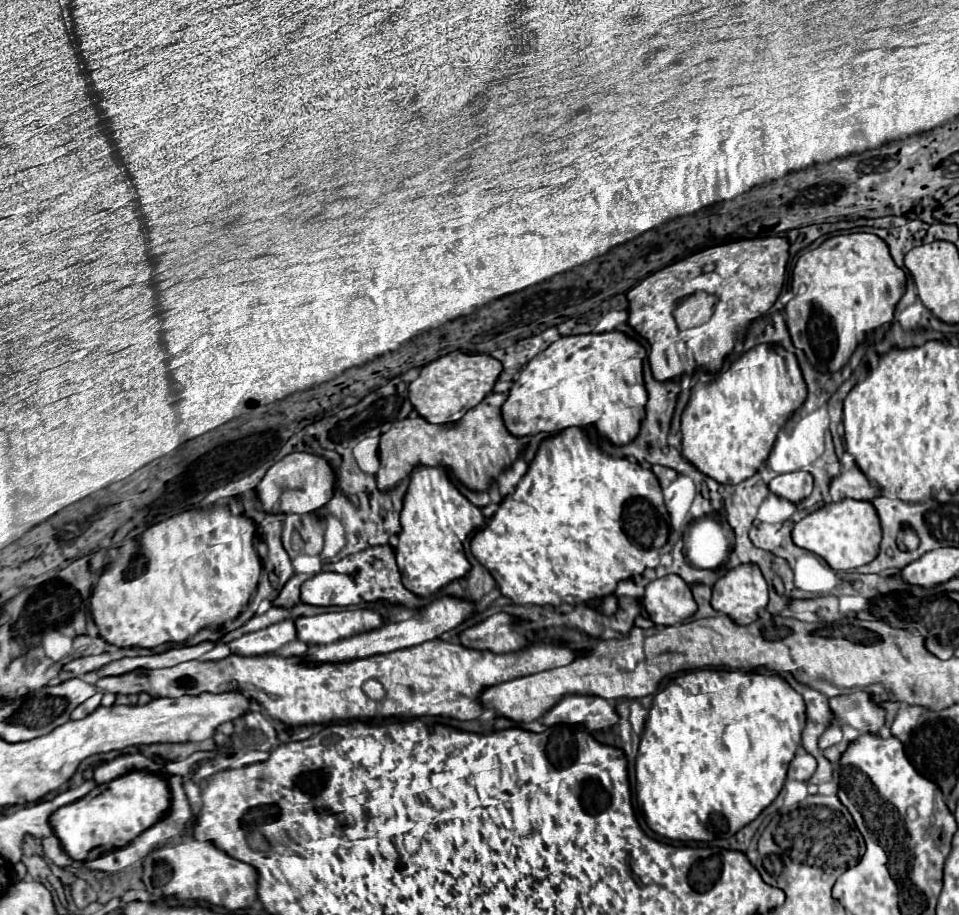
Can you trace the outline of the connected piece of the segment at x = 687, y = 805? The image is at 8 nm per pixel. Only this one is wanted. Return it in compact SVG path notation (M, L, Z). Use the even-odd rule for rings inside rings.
M695 670L671 678L653 698L635 762L637 800L647 826L675 842L709 842L725 834L733 836L777 798L787 766L801 744L803 728L803 698L779 674Z

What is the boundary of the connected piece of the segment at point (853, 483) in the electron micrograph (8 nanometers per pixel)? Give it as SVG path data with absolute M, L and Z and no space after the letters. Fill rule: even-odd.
M851 468L847 472L841 472L839 478L831 482L831 498L833 502L839 502L843 498L855 498L855 500L873 500L881 496L881 488L871 484L867 476L859 468Z

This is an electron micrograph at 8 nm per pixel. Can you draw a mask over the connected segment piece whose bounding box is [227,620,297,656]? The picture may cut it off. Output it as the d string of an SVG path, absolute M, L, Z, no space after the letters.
M281 620L277 624L271 624L263 630L245 634L233 642L229 642L229 650L239 656L261 656L261 654L273 654L283 644L297 640L295 624L293 620Z

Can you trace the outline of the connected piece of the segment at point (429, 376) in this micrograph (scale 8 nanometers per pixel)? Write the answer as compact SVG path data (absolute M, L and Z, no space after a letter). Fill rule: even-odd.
M459 350L449 352L423 366L417 380L409 384L409 400L413 408L431 424L457 422L493 390L499 374L501 362L489 354L465 354Z

